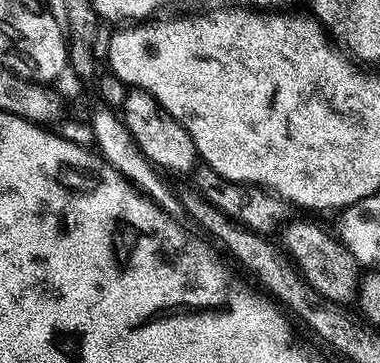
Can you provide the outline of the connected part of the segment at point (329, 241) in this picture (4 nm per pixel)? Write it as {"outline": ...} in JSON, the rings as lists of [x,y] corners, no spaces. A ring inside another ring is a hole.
{"outline":[[[294,223],[286,231],[284,250],[294,261],[295,267],[302,272],[312,289],[328,301],[350,305],[357,300],[360,282],[360,264],[348,253],[341,238],[329,235],[322,227],[314,223]]]}

